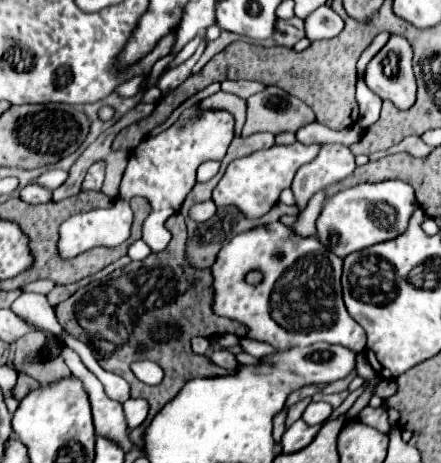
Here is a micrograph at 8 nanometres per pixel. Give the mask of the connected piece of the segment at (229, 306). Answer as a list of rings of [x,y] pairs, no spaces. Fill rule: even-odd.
[[[280,222],[256,226],[248,232],[234,236],[226,246],[220,248],[216,262],[210,268],[212,278],[214,278],[212,312],[244,324],[248,330],[246,338],[266,342],[274,346],[276,350],[286,350],[294,346],[310,346],[316,342],[328,342],[328,344],[342,344],[354,352],[362,352],[366,346],[366,332],[362,330],[360,324],[356,324],[350,318],[342,302],[342,288],[340,288],[342,264],[344,260],[328,252],[316,234],[300,236],[292,232],[288,226],[282,226]],[[252,270],[262,272],[260,284],[246,282],[246,274]]]

